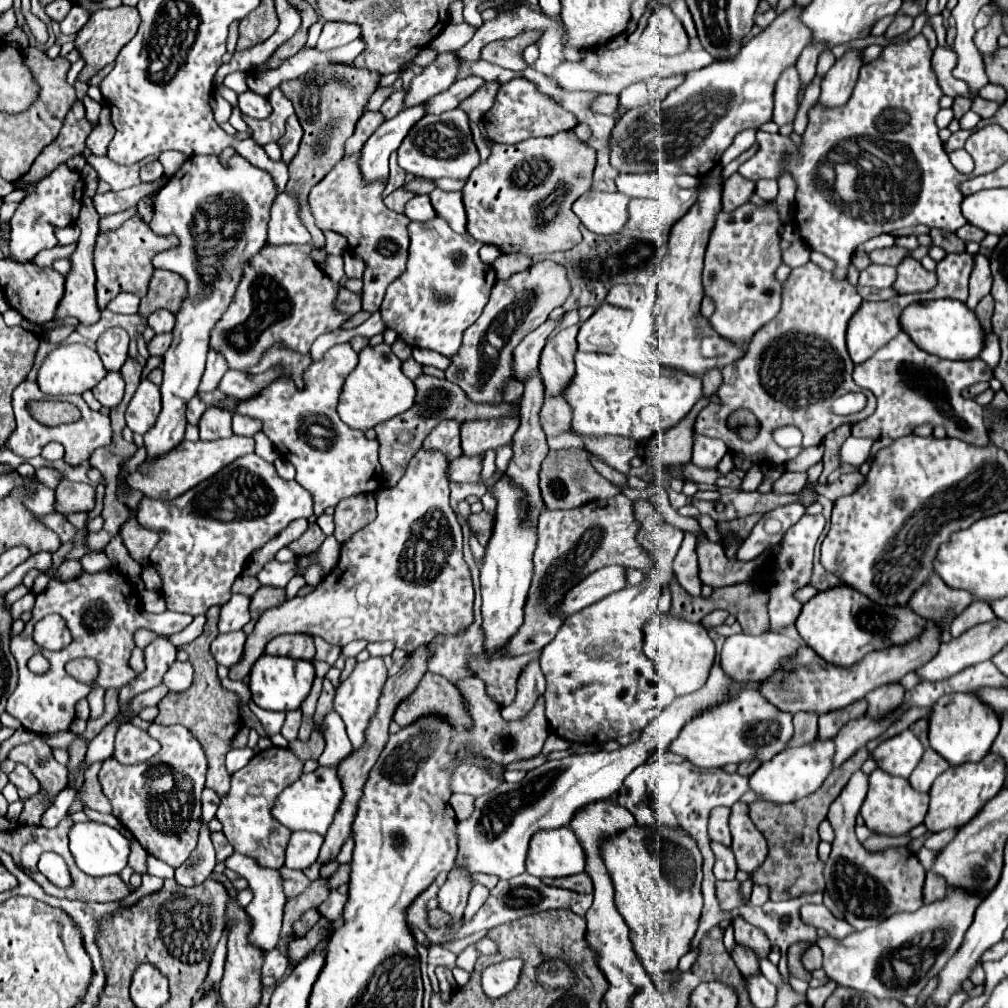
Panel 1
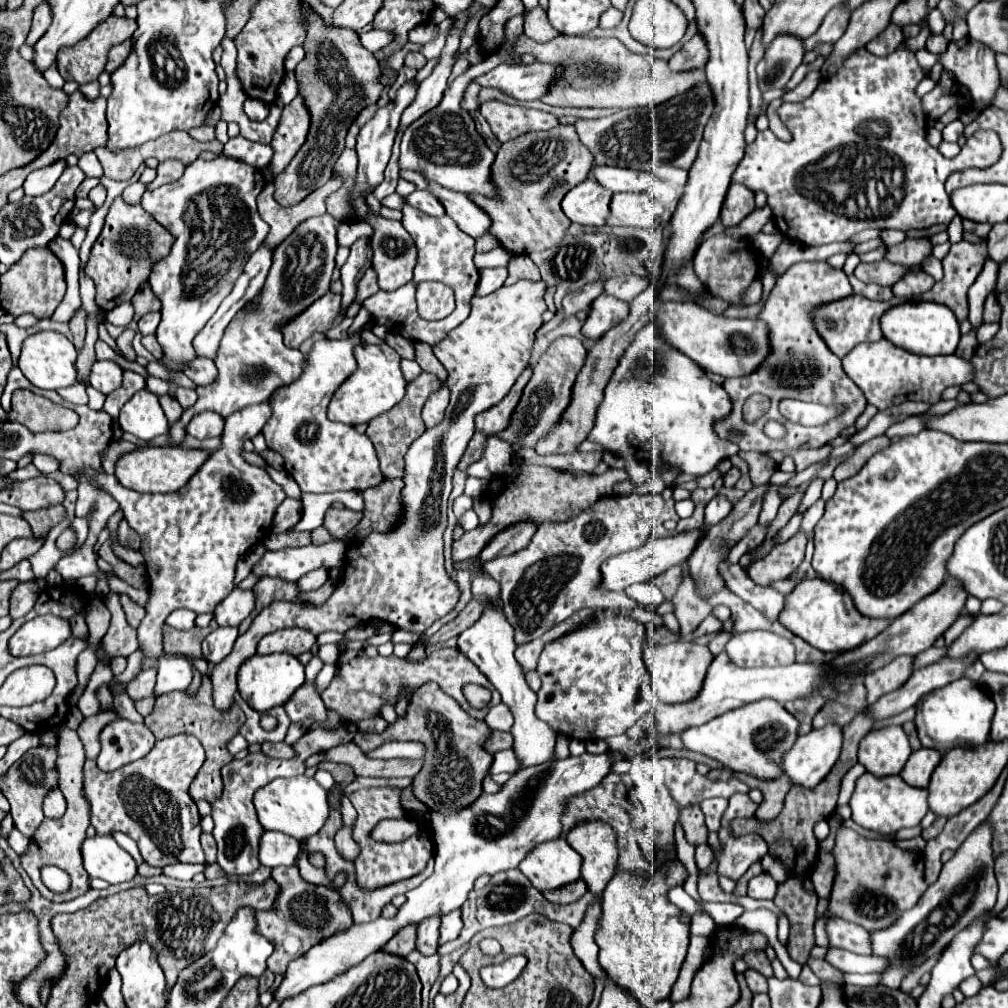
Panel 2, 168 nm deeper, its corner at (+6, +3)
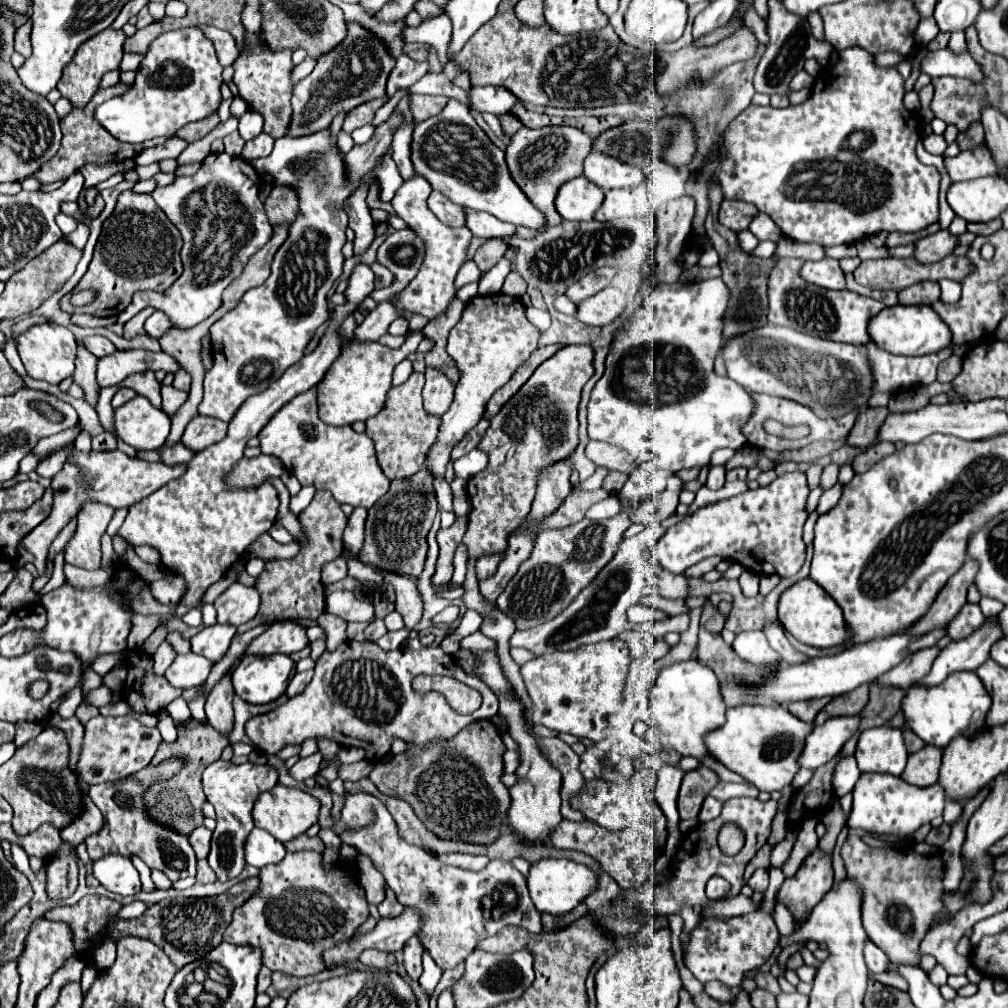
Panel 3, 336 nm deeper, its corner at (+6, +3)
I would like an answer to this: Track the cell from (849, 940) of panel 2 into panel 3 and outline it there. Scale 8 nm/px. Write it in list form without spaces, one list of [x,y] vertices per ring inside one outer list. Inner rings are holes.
[[[868,941],[866,949],[864,949],[864,957],[866,957],[866,965],[872,973],[888,971],[888,955],[882,949],[878,949],[872,941]]]

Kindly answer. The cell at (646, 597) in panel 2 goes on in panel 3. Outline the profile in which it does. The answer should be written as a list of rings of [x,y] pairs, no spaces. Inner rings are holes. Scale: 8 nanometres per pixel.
[[[632,605],[626,615],[628,615],[628,621],[634,623],[634,625],[636,623],[648,623],[648,621],[662,621],[662,619],[668,617],[664,611],[652,609],[652,607],[644,607],[644,605]]]

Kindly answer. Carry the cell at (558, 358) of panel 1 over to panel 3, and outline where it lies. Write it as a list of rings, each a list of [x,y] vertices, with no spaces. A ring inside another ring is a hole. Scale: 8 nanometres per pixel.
[[[566,345],[556,355],[546,359],[534,375],[520,387],[520,391],[496,413],[490,421],[490,427],[486,429],[482,441],[478,443],[478,449],[488,455],[488,465],[484,471],[474,475],[468,485],[468,499],[470,499],[470,515],[468,515],[468,529],[462,539],[462,543],[468,549],[468,559],[480,559],[482,555],[494,555],[502,553],[508,545],[510,533],[522,525],[526,519],[540,473],[558,461],[568,459],[576,445],[578,445],[578,403],[580,403],[580,391],[584,383],[594,375],[594,349],[590,345]]]

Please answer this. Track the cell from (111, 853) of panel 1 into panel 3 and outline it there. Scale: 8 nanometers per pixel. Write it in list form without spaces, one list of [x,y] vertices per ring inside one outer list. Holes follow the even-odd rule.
[[[108,855],[100,861],[94,861],[94,877],[100,885],[118,895],[136,895],[142,891],[140,877],[130,859]]]

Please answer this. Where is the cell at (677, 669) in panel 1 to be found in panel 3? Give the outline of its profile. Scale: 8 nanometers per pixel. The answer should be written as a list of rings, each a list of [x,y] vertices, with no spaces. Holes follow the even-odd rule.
[[[690,659],[670,665],[658,675],[650,695],[650,713],[658,721],[674,751],[678,751],[680,755],[704,759],[710,755],[704,743],[704,735],[724,725],[726,703],[722,699],[720,683],[712,669],[700,665],[696,659]]]

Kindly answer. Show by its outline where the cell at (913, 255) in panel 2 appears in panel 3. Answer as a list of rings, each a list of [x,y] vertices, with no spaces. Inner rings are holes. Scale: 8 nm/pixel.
[[[938,231],[934,235],[928,235],[916,243],[914,259],[920,263],[936,263],[944,257],[948,257],[958,245],[958,237],[950,231]]]

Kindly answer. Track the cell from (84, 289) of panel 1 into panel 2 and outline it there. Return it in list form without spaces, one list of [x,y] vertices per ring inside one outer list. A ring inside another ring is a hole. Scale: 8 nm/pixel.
[[[80,307],[80,309],[74,313],[74,317],[70,319],[70,331],[72,331],[72,335],[74,335],[74,345],[78,347],[78,351],[82,349],[84,337],[86,337],[86,317],[88,317],[86,309]]]

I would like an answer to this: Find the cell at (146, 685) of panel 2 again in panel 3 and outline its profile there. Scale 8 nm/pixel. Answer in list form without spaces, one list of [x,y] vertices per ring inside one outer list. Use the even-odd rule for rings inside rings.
[[[164,641],[158,649],[156,649],[156,653],[154,653],[154,671],[158,673],[158,675],[164,675],[164,671],[172,665],[172,661],[176,659],[176,651],[174,651],[174,647],[168,643],[168,641]]]

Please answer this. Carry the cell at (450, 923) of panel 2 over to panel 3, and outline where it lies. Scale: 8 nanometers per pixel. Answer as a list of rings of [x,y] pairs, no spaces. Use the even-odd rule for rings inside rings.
[[[424,953],[424,973],[418,983],[428,997],[432,997],[432,991],[434,991],[436,983],[440,981],[440,975],[442,975],[442,971],[438,969],[438,965],[428,957],[428,953]]]

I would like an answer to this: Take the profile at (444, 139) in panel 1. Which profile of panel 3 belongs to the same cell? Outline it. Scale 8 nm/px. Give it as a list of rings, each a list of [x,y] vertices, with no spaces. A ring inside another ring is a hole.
[[[450,99],[444,111],[422,123],[416,123],[412,137],[412,163],[414,171],[430,181],[434,191],[440,191],[450,201],[474,209],[486,211],[500,221],[540,231],[546,227],[546,217],[512,181],[504,151],[498,149],[488,135],[476,125],[470,109]]]

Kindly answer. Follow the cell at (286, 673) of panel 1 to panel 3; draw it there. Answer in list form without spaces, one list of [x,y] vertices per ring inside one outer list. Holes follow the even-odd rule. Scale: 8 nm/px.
[[[244,653],[232,671],[232,685],[238,697],[260,705],[284,695],[292,673],[296,673],[296,663],[288,655],[258,657]]]

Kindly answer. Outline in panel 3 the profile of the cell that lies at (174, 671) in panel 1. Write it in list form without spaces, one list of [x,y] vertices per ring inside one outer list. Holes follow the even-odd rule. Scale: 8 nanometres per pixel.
[[[186,653],[186,655],[178,655],[174,659],[174,663],[168,667],[166,671],[166,679],[170,685],[186,689],[186,687],[198,687],[206,681],[210,669],[212,669],[212,661],[196,655],[196,653]]]

